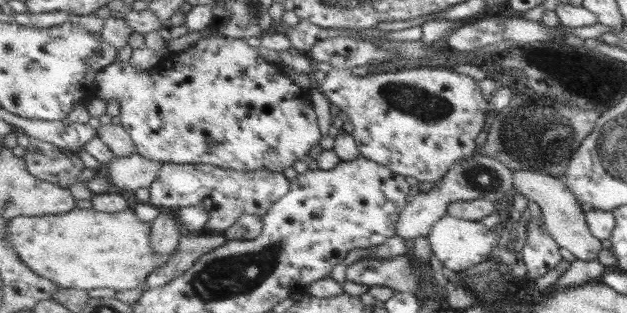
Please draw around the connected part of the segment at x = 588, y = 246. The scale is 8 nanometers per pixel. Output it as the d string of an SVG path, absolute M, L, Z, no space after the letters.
M516 170L514 173L514 193L527 195L531 201L535 201L541 207L546 220L545 227L557 244L582 261L598 261L603 251L602 240L592 232L586 214L587 210L577 195L569 189L566 180L533 170Z

